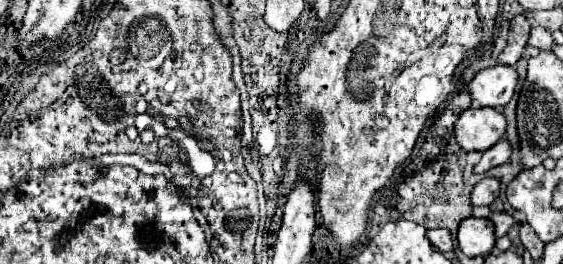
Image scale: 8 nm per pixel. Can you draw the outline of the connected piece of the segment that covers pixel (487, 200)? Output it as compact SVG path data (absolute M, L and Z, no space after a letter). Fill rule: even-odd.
M486 177L472 189L472 205L490 205L498 195L500 181L494 177Z

